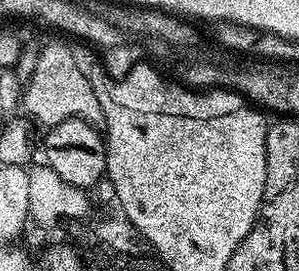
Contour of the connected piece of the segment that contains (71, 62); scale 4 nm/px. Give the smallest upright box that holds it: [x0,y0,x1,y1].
[22,43,104,129]

